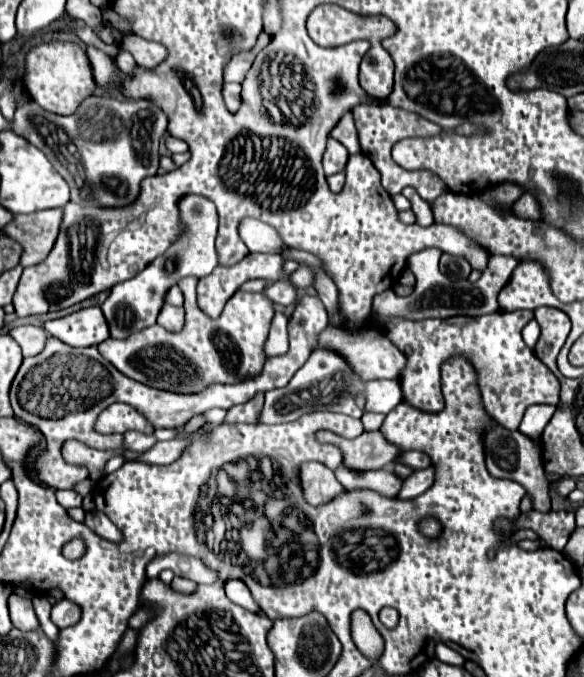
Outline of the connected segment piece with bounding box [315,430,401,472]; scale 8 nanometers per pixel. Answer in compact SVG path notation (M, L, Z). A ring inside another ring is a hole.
M321 430L315 434L315 438L317 442L337 446L343 452L343 466L353 472L367 472L391 466L397 460L397 454L401 454L401 450L389 444L379 430L363 432L353 440Z

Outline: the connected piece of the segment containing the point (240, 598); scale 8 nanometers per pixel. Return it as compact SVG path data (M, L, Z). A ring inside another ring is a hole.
M237 579L227 581L225 584L225 592L227 597L235 602L235 604L239 604L241 608L247 608L251 612L257 612L259 610L259 606L251 598L251 594L249 594L249 590L247 590L247 586L243 582L239 582Z

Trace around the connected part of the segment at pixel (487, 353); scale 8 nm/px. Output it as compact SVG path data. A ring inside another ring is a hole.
M531 310L483 314L477 318L457 316L447 320L405 320L391 318L387 322L373 322L371 326L385 334L407 358L405 368L399 374L403 402L421 412L441 412L441 366L451 354L465 354L475 364L479 376L479 390L487 412L507 430L517 430L523 412L531 404L557 404L559 402L559 380L555 374L537 360L537 356L525 346L521 338L523 326L533 318ZM413 352L413 360L411 360Z

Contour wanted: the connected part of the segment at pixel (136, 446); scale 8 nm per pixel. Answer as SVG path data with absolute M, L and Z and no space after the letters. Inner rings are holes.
M125 432L123 434L123 450L131 452L145 452L155 444L155 436L145 436L139 432Z

